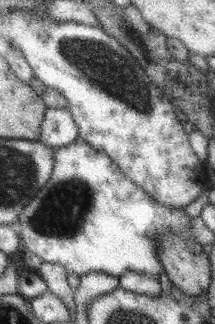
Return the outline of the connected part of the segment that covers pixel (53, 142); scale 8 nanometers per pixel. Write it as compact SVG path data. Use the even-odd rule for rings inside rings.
M47 108L40 129L40 141L51 149L61 148L79 138L79 128L68 108Z

